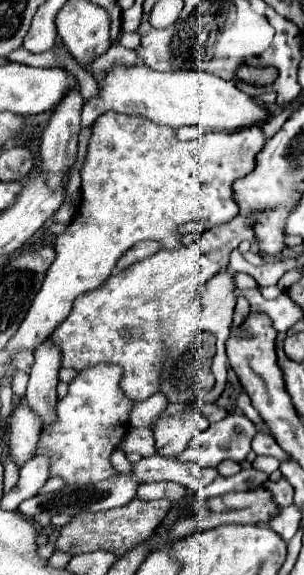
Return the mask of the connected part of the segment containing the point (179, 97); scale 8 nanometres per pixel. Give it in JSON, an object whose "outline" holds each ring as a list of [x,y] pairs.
{"outline":[[[143,63],[133,67],[115,67],[101,83],[101,93],[83,105],[81,127],[91,127],[95,119],[107,111],[139,115],[173,129],[183,125],[199,125],[211,131],[239,131],[245,127],[261,125],[271,119],[269,109],[259,105],[247,93],[239,91],[233,81],[203,71],[177,71],[159,73]]]}

